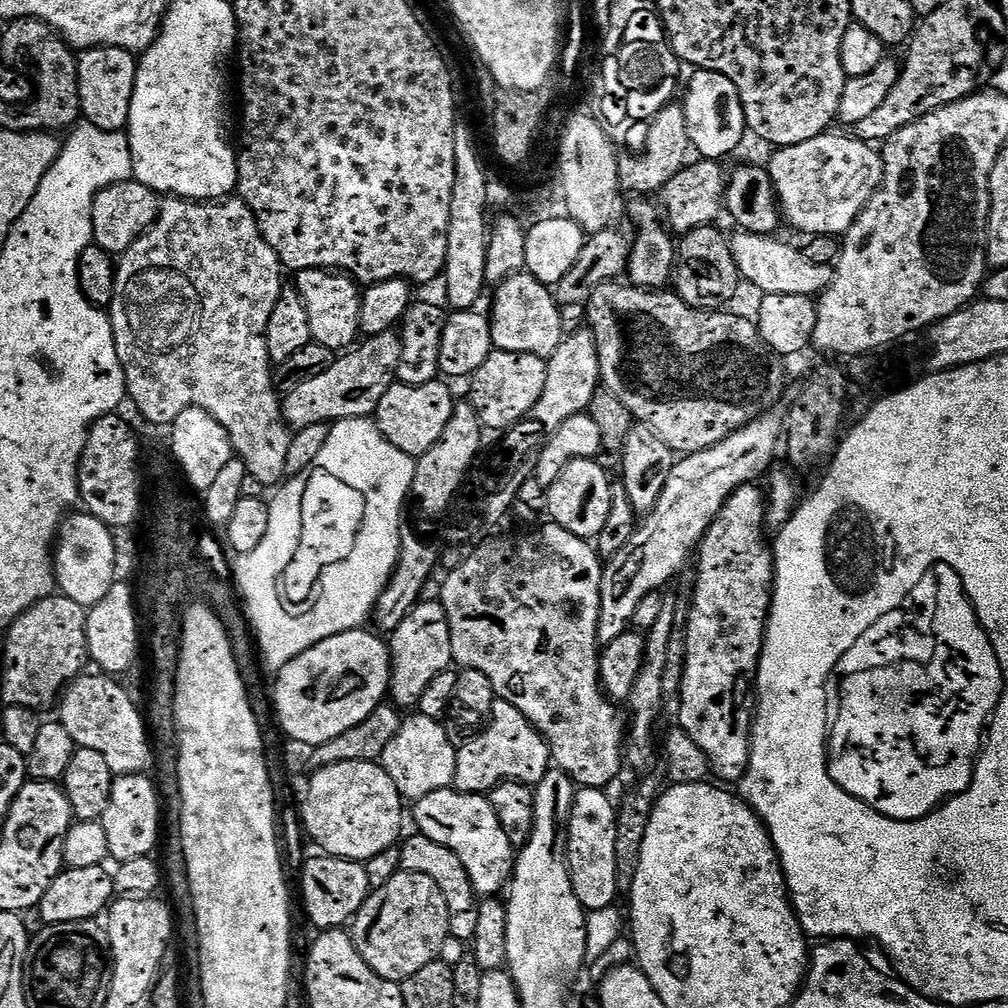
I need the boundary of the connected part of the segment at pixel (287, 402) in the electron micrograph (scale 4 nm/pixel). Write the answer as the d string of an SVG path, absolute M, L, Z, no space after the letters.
M391 331L363 342L364 345L361 343L345 351L332 363L330 370L326 370L326 374L318 374L318 378L297 383L293 387L296 389L289 396L283 397L284 415L293 425L296 423L296 426L300 426L305 422L323 424L373 415L382 394L386 394L388 387L396 380L396 367L400 361L400 338L395 331Z

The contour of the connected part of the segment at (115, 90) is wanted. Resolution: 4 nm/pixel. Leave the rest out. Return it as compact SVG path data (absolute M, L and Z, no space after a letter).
M100 45L83 49L77 55L76 81L79 94L77 103L83 119L106 132L125 131L131 121L133 91L136 89L139 59L133 52L121 47Z

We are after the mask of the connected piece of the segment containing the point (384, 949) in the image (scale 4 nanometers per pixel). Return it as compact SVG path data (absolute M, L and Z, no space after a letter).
M396 870L381 888L373 887L350 924L352 945L366 966L387 980L403 982L422 966L441 959L440 951L450 940L452 919L438 882L427 874Z

